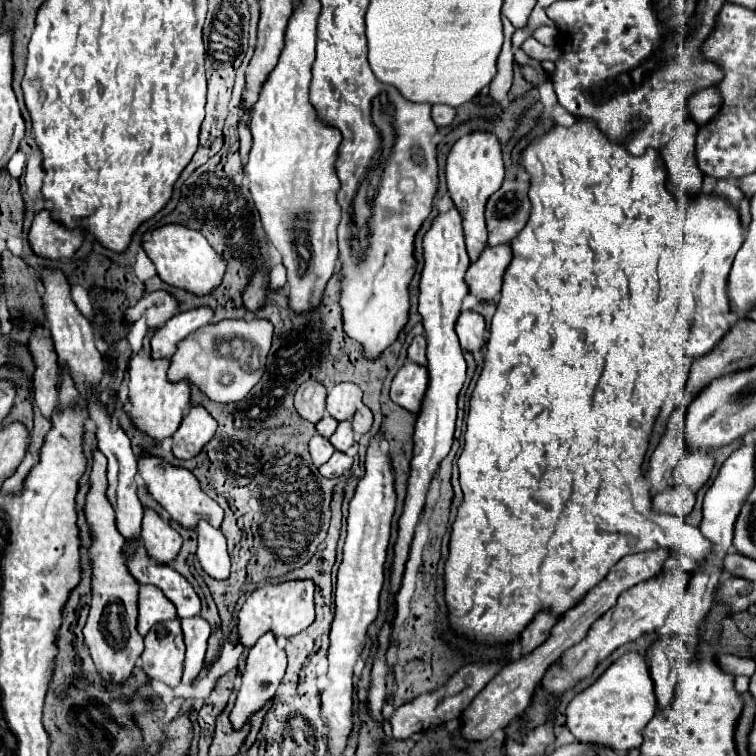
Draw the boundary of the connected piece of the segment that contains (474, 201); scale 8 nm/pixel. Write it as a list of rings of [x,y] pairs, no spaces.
[[[468,132],[458,138],[446,158],[446,182],[448,192],[462,214],[464,220],[464,238],[470,260],[474,262],[486,246],[486,222],[484,222],[484,206],[486,200],[502,186],[504,180],[504,162],[502,162],[502,146],[496,134],[492,132]]]

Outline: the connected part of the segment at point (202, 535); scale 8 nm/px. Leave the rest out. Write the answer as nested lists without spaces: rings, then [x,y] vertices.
[[[206,520],[196,526],[198,534],[198,560],[202,568],[216,580],[224,580],[230,574],[230,558],[226,552],[226,538],[220,528],[212,528]]]

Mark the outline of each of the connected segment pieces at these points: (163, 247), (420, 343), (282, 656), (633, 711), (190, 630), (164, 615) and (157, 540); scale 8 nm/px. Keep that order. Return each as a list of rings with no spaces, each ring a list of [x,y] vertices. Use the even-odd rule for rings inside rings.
[[[164,224],[164,226],[154,228],[150,234],[150,240],[146,240],[142,244],[142,248],[146,250],[148,258],[156,266],[158,276],[166,284],[176,286],[176,288],[184,288],[184,290],[194,292],[198,296],[212,292],[220,284],[222,274],[226,270],[224,260],[220,260],[220,256],[212,250],[208,240],[200,232],[190,230],[182,224]]]
[[[414,336],[412,344],[408,346],[408,358],[420,366],[426,366],[426,338],[424,336]]]
[[[266,632],[264,636],[260,636],[256,646],[250,648],[250,654],[246,658],[246,670],[242,674],[242,688],[238,692],[234,708],[230,712],[230,722],[234,728],[242,728],[242,724],[274,696],[274,692],[284,676],[284,670],[286,670],[286,652],[278,646],[276,636],[272,636],[272,632]]]
[[[626,652],[592,686],[572,698],[566,708],[566,726],[576,736],[576,740],[606,744],[618,752],[628,752],[642,744],[640,732],[654,714],[656,698],[648,656],[644,652]]]
[[[184,618],[182,620],[182,632],[186,642],[186,660],[184,660],[184,684],[192,684],[200,670],[204,668],[204,654],[206,654],[206,642],[210,638],[210,624],[200,618]]]
[[[140,586],[140,596],[138,596],[138,632],[142,636],[148,634],[148,630],[164,620],[180,620],[176,616],[176,606],[170,604],[170,600],[160,592],[156,586]]]
[[[144,508],[140,536],[148,554],[160,564],[172,562],[182,546],[182,536],[154,508]]]

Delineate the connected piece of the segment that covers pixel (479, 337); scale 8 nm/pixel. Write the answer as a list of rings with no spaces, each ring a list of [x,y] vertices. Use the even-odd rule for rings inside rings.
[[[462,312],[456,324],[456,334],[460,338],[460,346],[462,350],[474,354],[480,352],[484,348],[484,330],[486,330],[486,322],[478,312]]]

